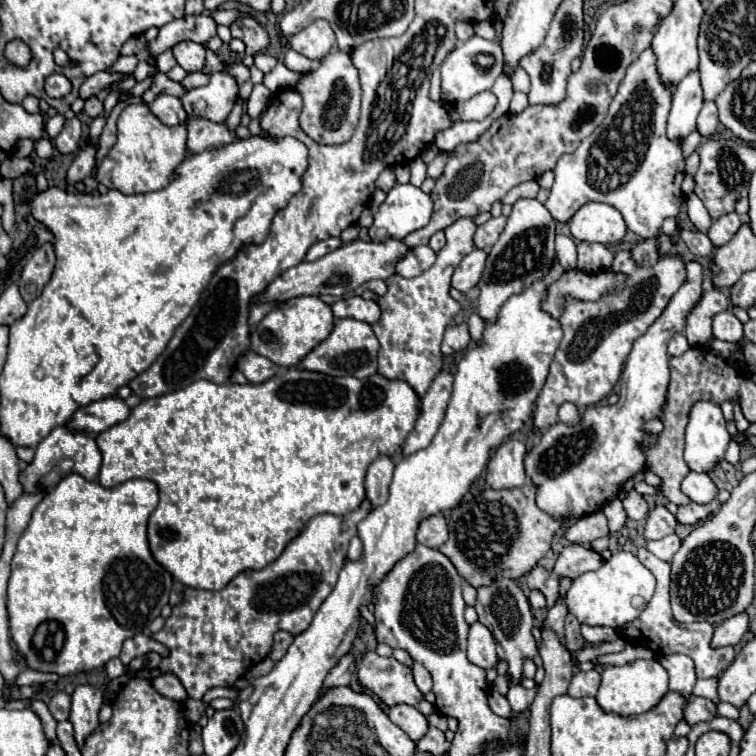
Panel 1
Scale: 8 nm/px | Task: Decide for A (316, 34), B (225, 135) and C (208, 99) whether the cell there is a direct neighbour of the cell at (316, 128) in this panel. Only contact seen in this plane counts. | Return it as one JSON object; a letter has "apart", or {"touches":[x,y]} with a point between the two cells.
{"A":{"touches":[328,53]},"B":"apart","C":"apart"}

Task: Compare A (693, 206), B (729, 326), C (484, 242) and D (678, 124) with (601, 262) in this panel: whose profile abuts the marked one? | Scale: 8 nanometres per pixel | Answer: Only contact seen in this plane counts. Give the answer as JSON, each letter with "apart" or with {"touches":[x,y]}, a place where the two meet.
{"A":"apart","B":"apart","C":"apart","D":"apart"}

